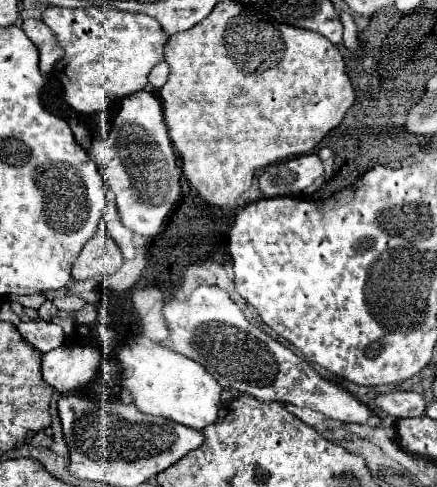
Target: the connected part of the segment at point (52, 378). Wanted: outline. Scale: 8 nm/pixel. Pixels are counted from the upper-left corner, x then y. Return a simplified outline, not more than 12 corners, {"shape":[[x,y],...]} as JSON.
{"shape":[[97,347],[43,353],[45,381],[65,393],[89,383]]}

